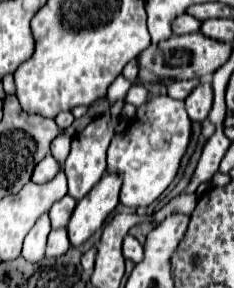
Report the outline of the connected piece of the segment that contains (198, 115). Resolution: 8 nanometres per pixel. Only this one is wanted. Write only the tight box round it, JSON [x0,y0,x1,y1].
[185,82,213,122]

